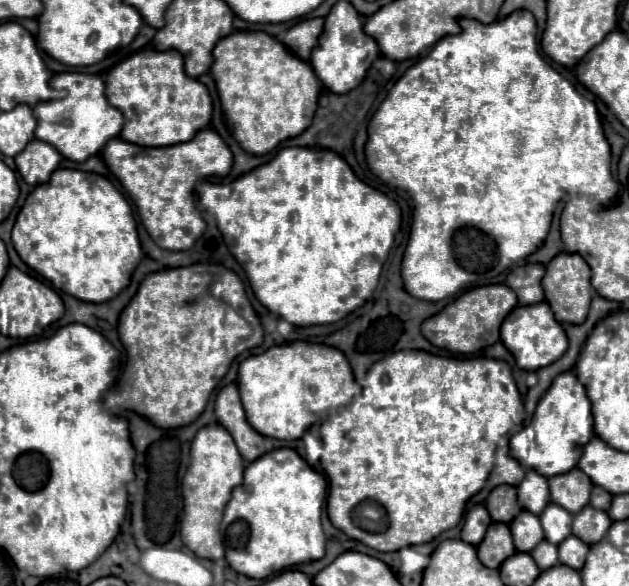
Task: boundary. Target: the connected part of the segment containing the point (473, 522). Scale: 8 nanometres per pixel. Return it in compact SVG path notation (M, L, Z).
M474 505L472 509L468 509L468 513L464 517L464 527L462 527L460 539L466 543L472 543L476 547L480 543L480 539L484 539L484 531L488 529L490 523L492 523L492 519L490 519L486 507Z

